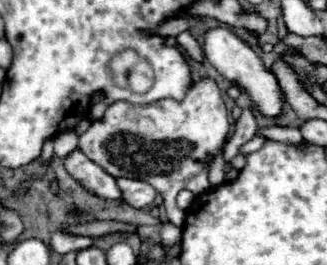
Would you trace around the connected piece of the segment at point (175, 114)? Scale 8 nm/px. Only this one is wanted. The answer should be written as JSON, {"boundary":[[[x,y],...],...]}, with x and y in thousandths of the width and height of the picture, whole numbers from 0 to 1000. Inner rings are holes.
{"boundary":[[[615,294],[578,317],[554,385],[511,370],[462,392],[401,392],[382,377],[333,392],[321,438],[284,453],[272,491],[242,513],[242,566],[352,672],[382,664],[456,687],[505,747],[517,838],[557,857],[569,800],[544,785],[535,747],[566,709],[596,740],[639,709],[633,626],[645,589],[682,558],[694,506],[700,445],[688,438],[676,340],[657,302]]]}

